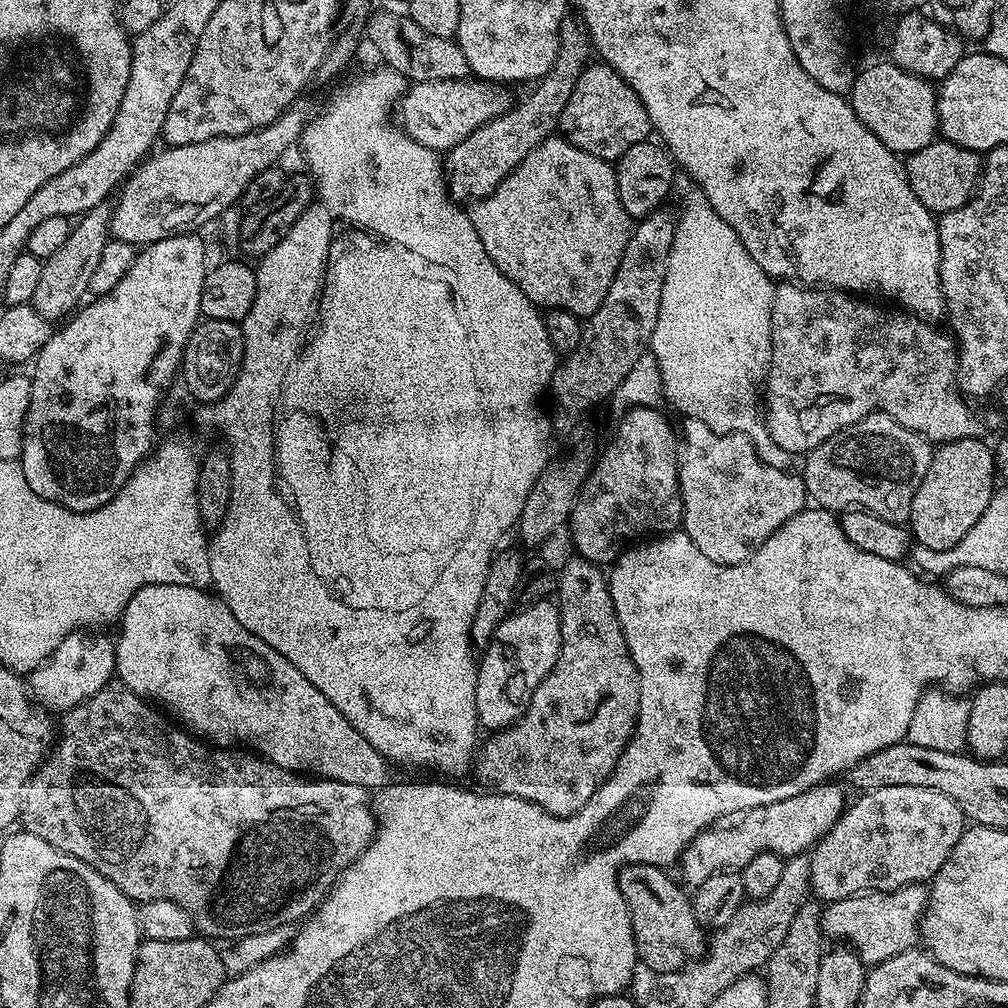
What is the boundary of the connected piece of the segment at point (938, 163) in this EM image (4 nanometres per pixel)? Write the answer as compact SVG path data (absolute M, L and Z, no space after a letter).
M937 138L930 146L911 153L904 165L910 190L918 197L918 202L933 214L943 214L958 210L974 195L982 175L981 153L972 152L950 141Z

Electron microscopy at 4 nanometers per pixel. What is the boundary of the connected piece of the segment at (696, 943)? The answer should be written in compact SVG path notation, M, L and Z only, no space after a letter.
M627 864L618 878L630 914L636 955L639 963L654 974L684 968L706 951L706 930L694 914L689 893L684 893L668 874L653 864Z

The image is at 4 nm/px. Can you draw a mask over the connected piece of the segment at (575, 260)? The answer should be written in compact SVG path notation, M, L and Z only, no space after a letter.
M560 134L535 146L490 195L477 199L471 207L467 209L468 217L478 230L478 238L482 238L482 246L486 246L486 254L490 254L490 262L537 308L561 308L581 318L592 316L602 306L634 227L633 217L618 198L615 167L594 154L586 154L586 150L578 150Z

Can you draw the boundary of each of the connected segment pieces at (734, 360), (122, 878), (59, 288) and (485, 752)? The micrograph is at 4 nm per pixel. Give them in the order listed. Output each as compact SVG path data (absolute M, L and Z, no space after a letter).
M677 179L674 188L677 193L684 192L684 205L681 206L680 212L678 211L674 242L670 246L670 258L666 266L666 282L662 282L662 306L658 310L658 322L654 326L654 334L650 341L650 354L657 360L662 380L666 382L669 389L672 387L672 404L674 407L680 408L681 417L706 422L706 426L710 426L710 430L714 430L718 434L738 432L742 436L747 436L754 446L758 458L762 458L764 464L775 468L791 469L793 467L792 460L794 460L793 453L782 450L782 446L778 446L778 442L774 442L774 438L770 438L770 430L764 422L762 400L758 395L765 383L768 365L772 362L772 303L776 297L773 277L767 276L762 270L762 266L758 266L758 262L754 262L754 258L750 258L750 250L746 250L746 246L742 246L742 238L738 238L734 226L722 222L718 210L714 210L714 206L710 206L706 194L695 187L691 180Z
M113 682L102 690L98 690L98 694L94 694L90 699L85 700L83 704L79 704L77 708L69 708L63 713L61 722L58 724L58 739L55 741L54 747L49 751L43 764L37 768L36 773L32 775L26 789L26 799L24 801L24 811L22 813L23 831L30 834L38 834L38 838L42 838L45 842L50 842L50 846L54 846L58 850L62 850L62 854L70 854L74 858L78 858L82 862L86 862L86 866L90 866L94 870L98 870L98 874L102 874L110 882L114 882L114 886L118 886L118 890L122 890L122 894L126 894L134 902L143 902L145 900L169 900L174 902L182 910L186 910L186 914L190 914L195 931L201 937L211 938L216 942L231 942L242 938L246 934L262 934L262 930L274 930L275 928L283 928L291 925L291 920L295 922L303 921L305 918L311 917L324 901L324 897L331 892L340 875L346 868L355 862L357 858L364 853L370 846L370 842L376 839L376 813L374 811L373 801L370 799L369 789L362 786L354 786L350 782L338 782L337 780L325 780L323 778L309 778L304 774L288 772L285 768L280 768L276 764L264 759L259 754L253 754L248 750L233 750L228 746L213 746L211 743L205 742L203 739L197 738L195 735L189 734L179 723L167 720L169 717L165 715L159 707L153 706L149 701L143 700L138 694L134 694L127 686L119 682Z
M105 202L81 215L72 225L70 238L66 238L64 245L44 261L42 278L38 281L38 287L34 289L31 306L47 320L63 321L69 314L75 313L88 296L90 277L98 267L98 258L110 238L112 209L113 205Z
M579 554L573 555L573 557L573 560L566 561L561 568L558 568L558 597L560 596L558 607L560 610L560 625L562 626L562 646L558 654L558 662L554 662L554 670L550 670L550 674L546 674L546 678L542 678L538 690L534 690L534 694L519 720L515 724L500 730L504 732L494 733L485 744L483 741L478 752L478 759L474 764L474 772L476 768L481 782L489 784L492 787L489 789L493 793L522 798L526 802L534 802L538 806L542 806L542 810L546 810L555 816L573 816L578 810L582 810L582 806L586 806L586 802L590 798L594 798L594 794L607 782L609 776L612 775L612 771L616 769L616 764L620 761L625 746L627 746L628 741L632 738L632 733L636 730L636 719L640 713L640 671L634 666L634 658L626 646L626 638L622 634L622 626L618 622L618 614L614 610L614 602L610 598L608 577L602 571L601 565L592 564Z

